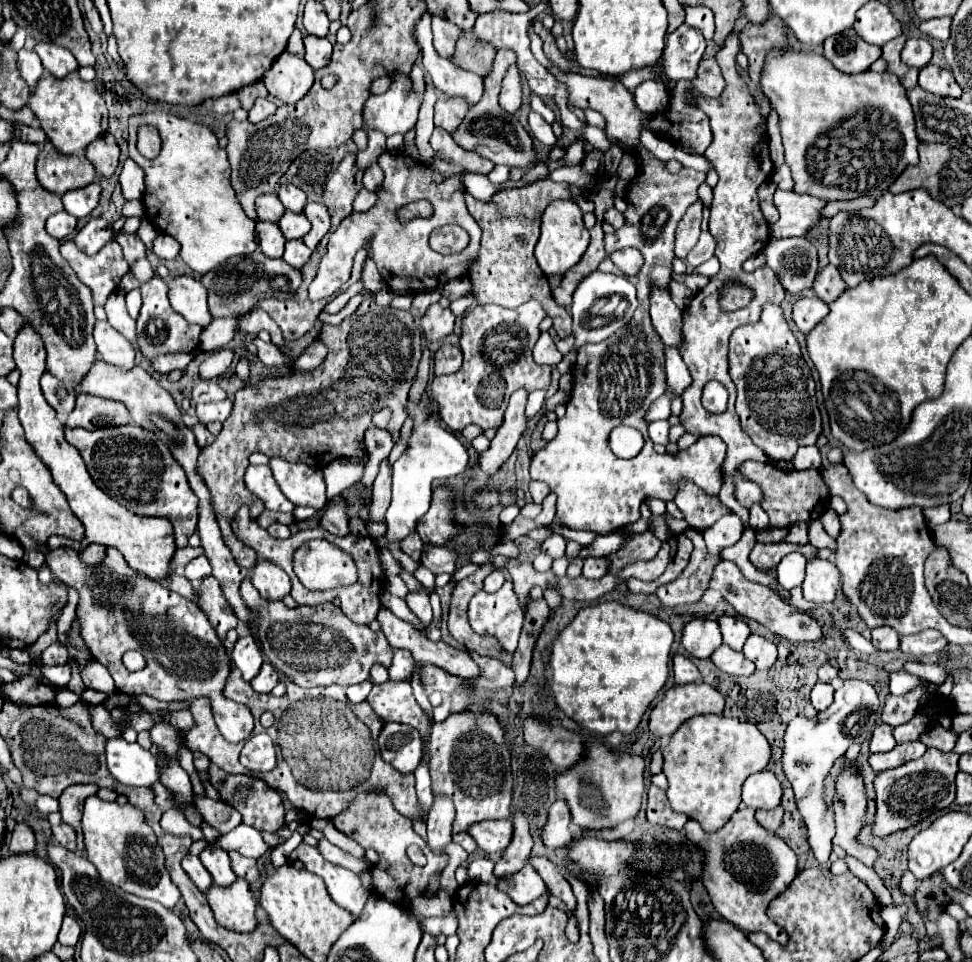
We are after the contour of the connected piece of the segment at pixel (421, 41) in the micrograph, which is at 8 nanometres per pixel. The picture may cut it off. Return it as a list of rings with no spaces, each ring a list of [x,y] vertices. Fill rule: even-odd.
[[[424,13],[424,17],[416,25],[416,41],[422,49],[424,69],[428,71],[428,75],[434,77],[434,87],[450,97],[466,99],[470,107],[476,105],[484,93],[484,81],[474,73],[458,69],[450,59],[442,59],[436,53],[432,45],[430,13]]]

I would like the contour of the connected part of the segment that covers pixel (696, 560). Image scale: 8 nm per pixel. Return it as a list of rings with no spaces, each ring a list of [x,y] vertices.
[[[686,531],[686,535],[694,543],[694,553],[688,567],[678,575],[678,579],[674,579],[668,585],[662,585],[656,593],[658,599],[668,607],[700,601],[700,597],[708,589],[708,581],[712,577],[714,567],[720,561],[720,557],[712,557],[708,553],[704,539],[698,531]]]

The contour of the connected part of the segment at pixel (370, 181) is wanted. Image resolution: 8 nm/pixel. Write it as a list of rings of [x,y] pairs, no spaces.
[[[373,163],[366,169],[366,175],[363,176],[363,186],[369,191],[376,192],[382,185],[384,173],[378,163]]]

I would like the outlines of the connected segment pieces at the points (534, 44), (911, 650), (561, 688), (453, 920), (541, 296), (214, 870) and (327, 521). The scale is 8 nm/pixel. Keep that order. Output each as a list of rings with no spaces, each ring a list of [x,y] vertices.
[[[531,20],[530,25],[528,27],[528,34],[530,37],[530,49],[536,60],[547,69],[550,69],[551,67],[553,67],[553,64],[543,53],[543,43],[540,37],[535,33],[533,29],[533,23],[534,21]]]
[[[924,629],[916,635],[906,635],[900,637],[900,649],[906,655],[932,655],[938,653],[940,649],[946,647],[946,639],[940,635],[936,629]]]
[[[612,601],[580,609],[574,621],[564,631],[560,631],[552,645],[550,689],[558,711],[562,711],[568,719],[576,721],[578,727],[588,729],[598,737],[604,737],[612,731],[620,731],[624,735],[632,733],[668,679],[672,641],[674,633],[666,621],[650,613],[636,611],[628,605]]]
[[[454,910],[445,918],[430,917],[424,919],[421,923],[422,932],[434,933],[456,933],[458,921]]]
[[[540,179],[522,189],[500,191],[494,195],[490,203],[482,203],[466,193],[468,211],[482,229],[478,261],[472,265],[470,271],[470,281],[476,291],[476,301],[480,305],[494,303],[512,309],[530,299],[536,299],[542,303],[544,311],[554,319],[554,329],[560,339],[572,333],[572,317],[564,307],[560,307],[554,301],[548,279],[544,277],[542,269],[536,263],[534,245],[540,235],[540,217],[548,207],[548,203],[554,199],[570,199],[570,197],[572,193],[568,183],[554,183],[550,179]]]
[[[210,845],[204,853],[200,853],[200,861],[210,871],[214,883],[226,887],[232,881],[236,881],[236,875],[230,869],[230,857],[228,857],[228,853],[224,849],[220,849],[218,845]]]
[[[334,497],[332,503],[328,505],[328,511],[326,511],[326,515],[322,517],[320,525],[322,525],[328,533],[332,533],[332,535],[338,535],[338,537],[346,537],[346,535],[348,535],[346,507],[344,507],[344,503],[342,503],[338,497]]]

